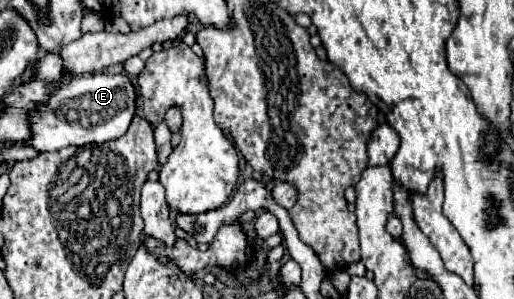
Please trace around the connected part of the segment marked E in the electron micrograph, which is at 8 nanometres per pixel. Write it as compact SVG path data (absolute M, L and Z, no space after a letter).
M81 74L51 90L47 102L29 114L31 136L23 146L31 146L39 152L55 152L67 146L101 144L121 138L135 114L135 104L135 86L127 74Z

